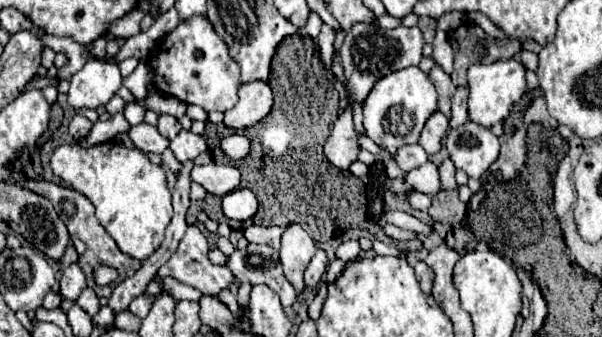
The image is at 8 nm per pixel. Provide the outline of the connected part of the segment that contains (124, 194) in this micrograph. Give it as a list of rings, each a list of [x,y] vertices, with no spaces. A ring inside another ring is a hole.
[[[116,141],[100,143],[90,149],[82,149],[74,143],[58,147],[50,165],[54,175],[62,177],[72,189],[84,193],[94,203],[96,219],[122,253],[142,261],[160,247],[172,219],[172,197],[162,167],[150,163],[142,151],[130,151]]]

